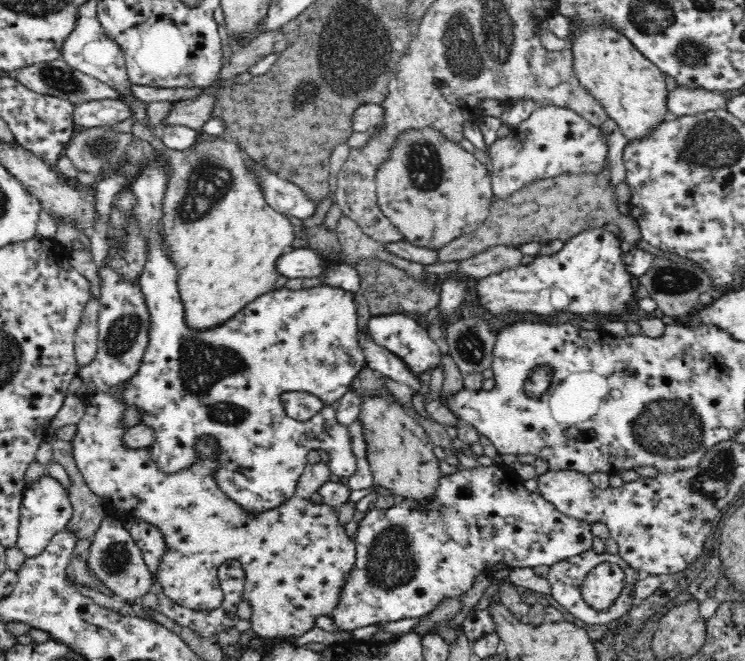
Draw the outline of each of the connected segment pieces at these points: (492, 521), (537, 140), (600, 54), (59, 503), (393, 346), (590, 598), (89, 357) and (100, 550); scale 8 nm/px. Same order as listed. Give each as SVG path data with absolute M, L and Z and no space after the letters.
M492 464L490 466L476 466L476 468L462 469L450 475L442 475L439 478L439 485L436 489L434 503L426 504L424 508L418 508L417 502L414 500L399 499L395 506L388 509L373 509L366 511L365 517L358 522L358 528L355 535L352 537L355 542L356 562L352 570L348 573L338 606L332 610L330 618L340 630L353 631L356 628L364 628L370 624L379 624L391 620L402 620L402 618L418 618L429 612L432 612L444 598L462 598L474 584L474 578L478 576L486 566L494 568L498 562L504 562L511 570L512 568L534 568L546 564L550 566L558 561L575 557L577 554L582 554L588 550L592 550L592 540L594 540L593 532L591 531L592 524L585 520L570 518L566 514L562 514L556 509L552 503L546 501L540 494L529 492L523 485L523 478L516 475L514 468L506 465L499 466Z
M537 107L508 136L496 139L488 148L493 200L505 199L536 179L566 173L599 173L608 166L606 139L609 135L568 108Z
M580 21L570 22L573 32L568 34L567 43L580 84L604 107L626 140L646 138L660 122L670 117L666 109L669 92L664 73L610 25L582 27Z
M44 475L36 482L25 485L23 498L20 505L19 534L17 548L21 550L27 558L34 558L42 554L52 540L54 534L67 528L73 514L73 506L69 500L69 492L62 487L56 478Z
M390 314L371 316L368 321L368 330L376 343L402 359L406 363L406 367L416 373L418 377L425 378L425 373L436 369L441 364L443 358L442 351L438 345L432 341L429 332L424 329L424 325L420 325L416 320L408 317L408 315Z
M600 562L592 568L584 583L583 599L594 610L608 610L624 588L624 569L610 562Z
M91 298L84 306L82 318L78 322L78 328L74 334L74 356L77 368L84 368L96 358L98 348L98 310L100 310L99 298Z
M109 516L102 520L95 535L91 538L87 565L93 575L103 582L114 596L119 596L123 601L140 600L144 594L151 591L152 573L143 559L141 548L128 530L119 521Z

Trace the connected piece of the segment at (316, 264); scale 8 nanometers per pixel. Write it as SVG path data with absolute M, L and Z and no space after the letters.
M299 247L290 250L278 258L275 267L280 276L286 276L288 279L316 278L316 276L321 276L327 269L324 266L322 257L314 252L311 247Z

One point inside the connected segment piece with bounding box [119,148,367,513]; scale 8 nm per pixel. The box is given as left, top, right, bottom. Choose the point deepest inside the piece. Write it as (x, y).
(226, 382)

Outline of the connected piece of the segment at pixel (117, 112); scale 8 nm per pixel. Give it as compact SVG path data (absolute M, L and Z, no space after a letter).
M120 99L86 101L74 105L74 124L78 129L112 126L132 116L130 105Z

